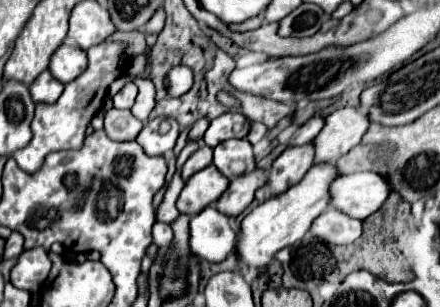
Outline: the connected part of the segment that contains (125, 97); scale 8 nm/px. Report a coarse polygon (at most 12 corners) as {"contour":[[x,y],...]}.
{"contour":[[127,83],[113,97],[113,107],[131,109],[137,87]]}

